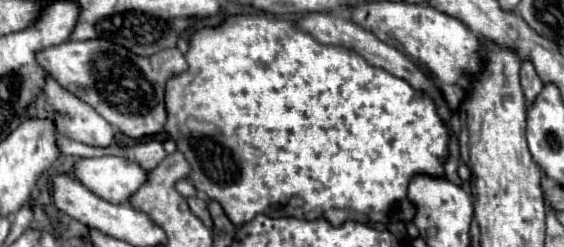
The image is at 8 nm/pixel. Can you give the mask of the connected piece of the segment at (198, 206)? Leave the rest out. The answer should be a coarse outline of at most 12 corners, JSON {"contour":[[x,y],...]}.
{"contour":[[203,193],[187,199],[193,211],[209,229],[213,221]]}

